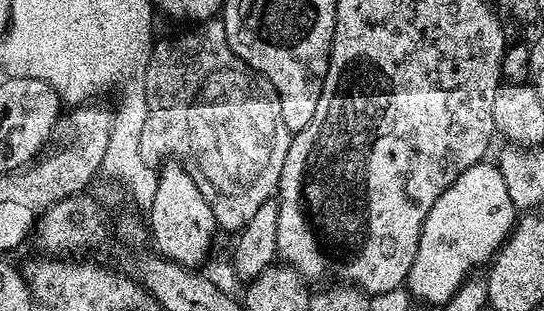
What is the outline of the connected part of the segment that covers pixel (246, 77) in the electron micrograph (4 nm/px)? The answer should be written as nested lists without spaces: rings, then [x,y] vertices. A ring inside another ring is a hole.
[[[212,18],[188,28],[191,28],[188,32],[183,32],[180,36],[173,37],[172,40],[156,39],[151,54],[147,57],[141,77],[141,86],[145,90],[147,99],[147,113],[143,119],[145,126],[141,130],[141,159],[153,169],[158,169],[165,160],[172,158],[178,160],[181,166],[185,166],[189,178],[193,178],[193,182],[197,182],[197,190],[201,190],[205,202],[209,202],[209,210],[213,210],[216,225],[222,231],[224,228],[225,231],[235,234],[246,226],[249,218],[253,218],[253,214],[257,214],[257,209],[260,206],[265,206],[265,202],[278,193],[281,170],[285,166],[285,154],[289,154],[293,134],[285,126],[285,118],[281,118],[281,102],[273,82],[269,82],[260,72],[252,72],[249,65],[241,62],[241,58],[237,58],[237,54],[233,54],[229,42],[225,38],[225,26],[222,19]]]

